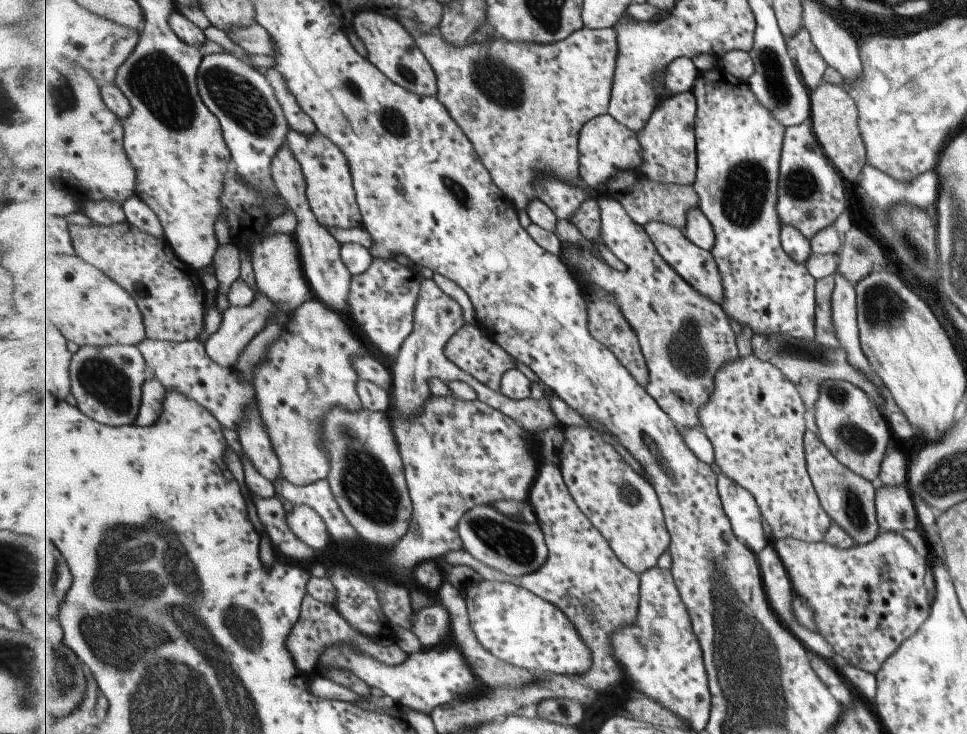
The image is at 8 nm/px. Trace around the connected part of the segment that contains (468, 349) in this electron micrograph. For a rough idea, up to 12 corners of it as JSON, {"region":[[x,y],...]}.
{"region":[[479,326],[447,345],[451,362],[501,393],[516,359]]}

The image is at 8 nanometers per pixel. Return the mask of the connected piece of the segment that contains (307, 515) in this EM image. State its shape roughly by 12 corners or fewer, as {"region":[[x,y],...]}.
{"region":[[295,505],[287,524],[316,553],[329,532],[311,506]]}

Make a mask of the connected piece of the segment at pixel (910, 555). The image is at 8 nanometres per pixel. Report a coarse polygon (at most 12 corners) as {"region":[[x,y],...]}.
{"region":[[898,532],[772,542],[815,632],[874,675],[929,614]]}

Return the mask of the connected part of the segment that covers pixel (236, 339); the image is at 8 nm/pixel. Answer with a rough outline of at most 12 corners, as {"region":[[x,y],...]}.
{"region":[[241,245],[240,278],[253,288],[247,307],[229,307],[204,342],[211,360],[235,367],[279,314],[257,288],[251,252]]}

